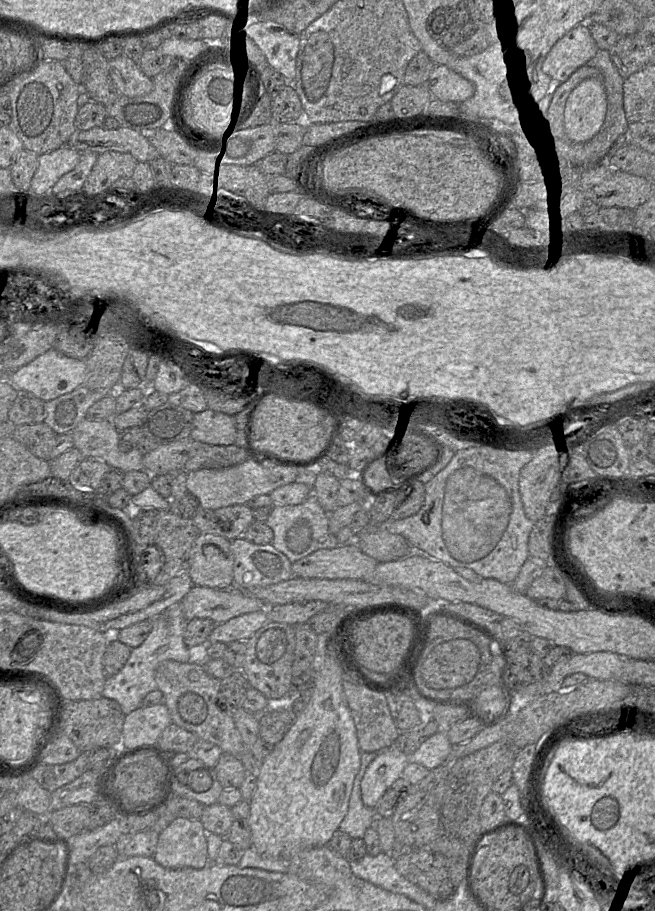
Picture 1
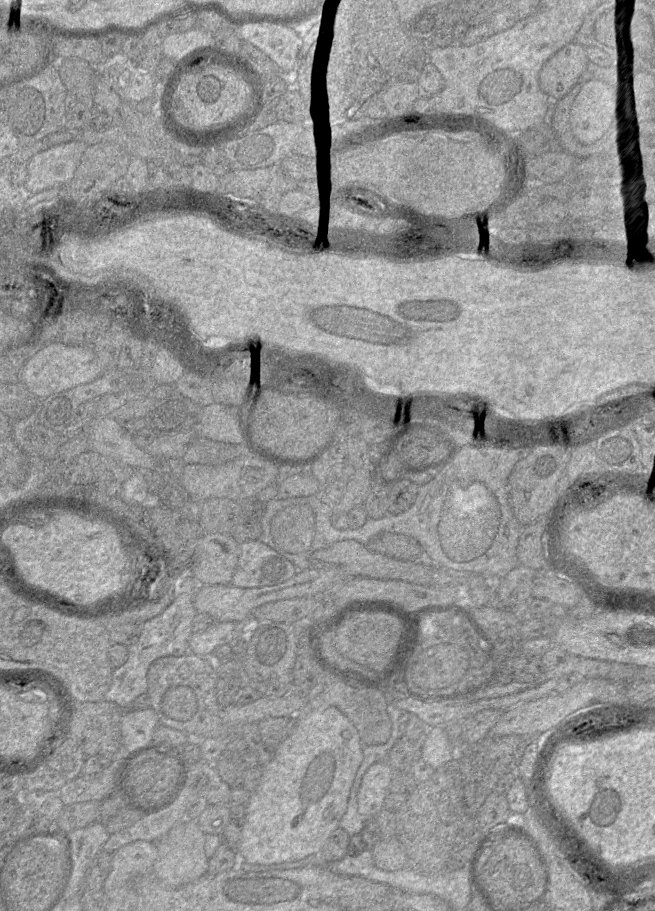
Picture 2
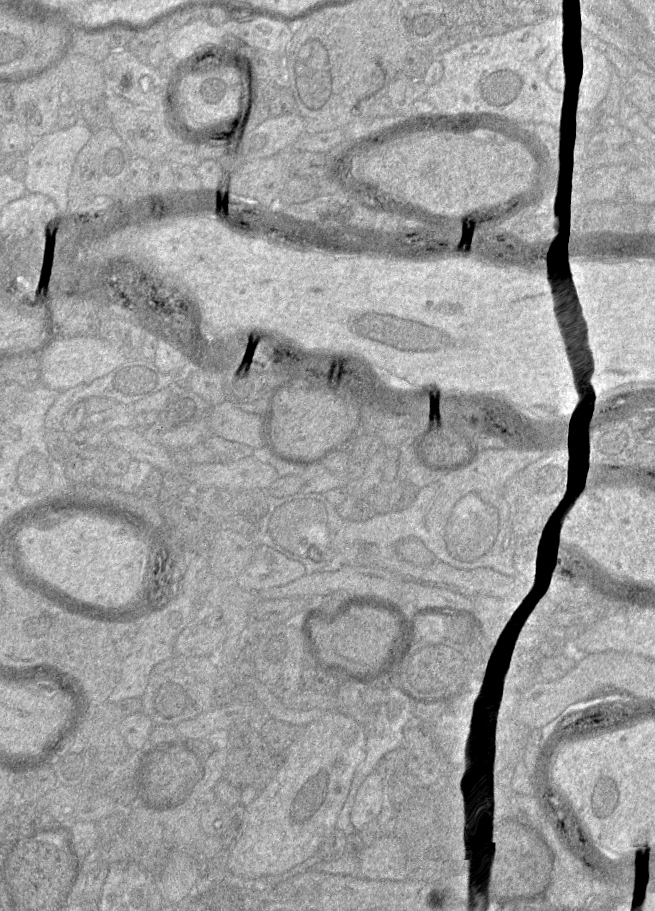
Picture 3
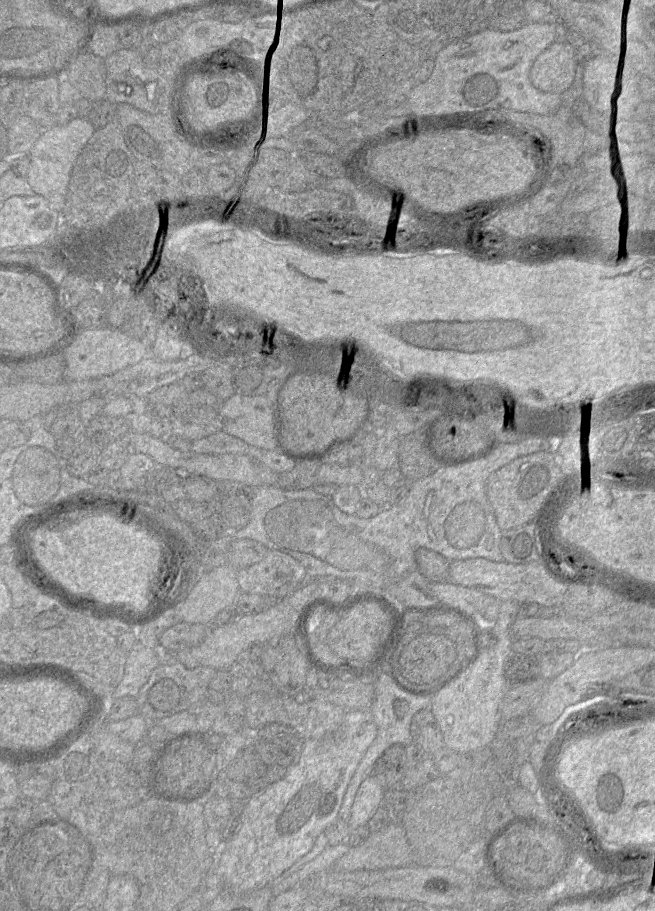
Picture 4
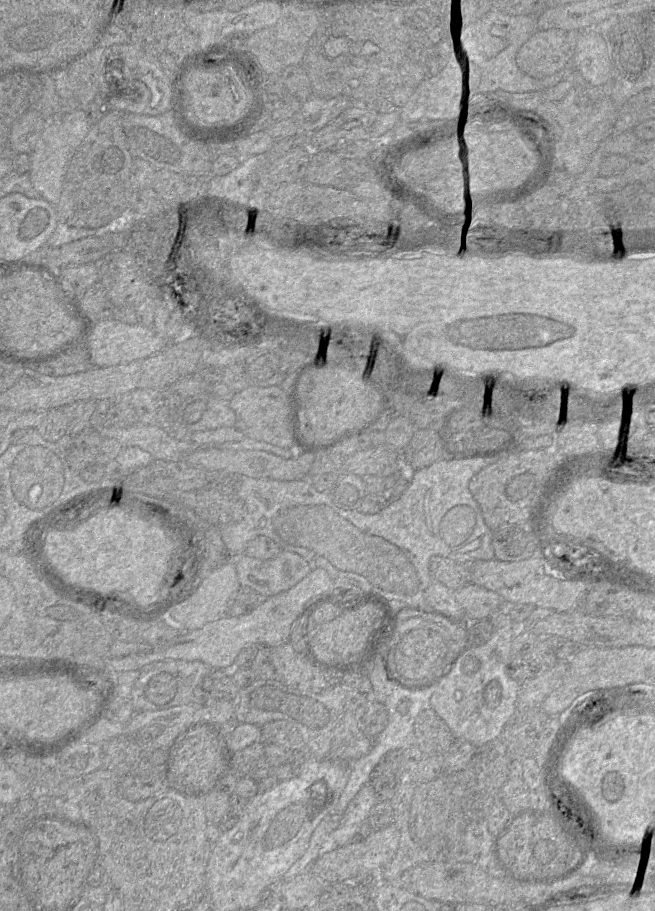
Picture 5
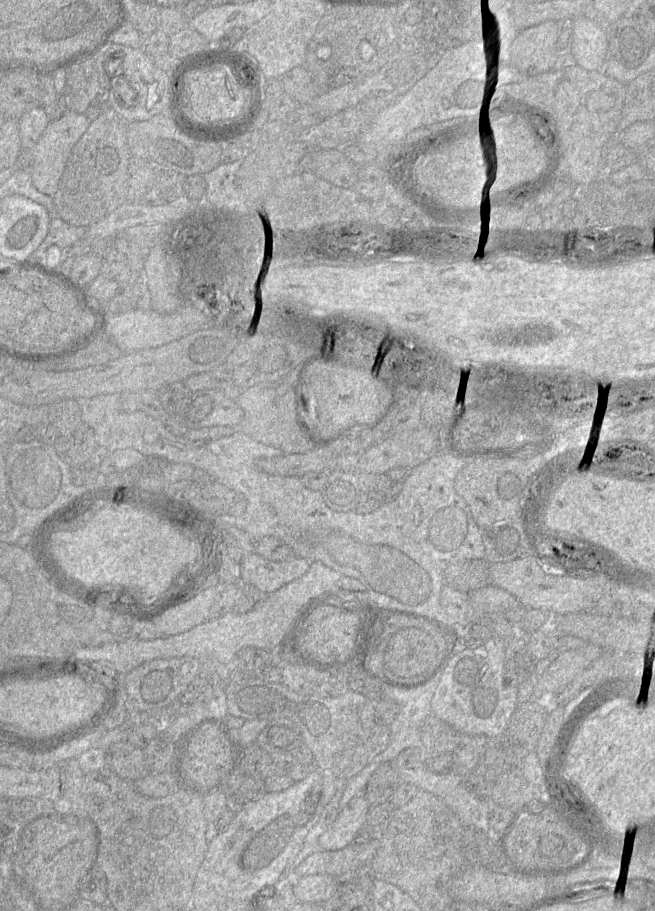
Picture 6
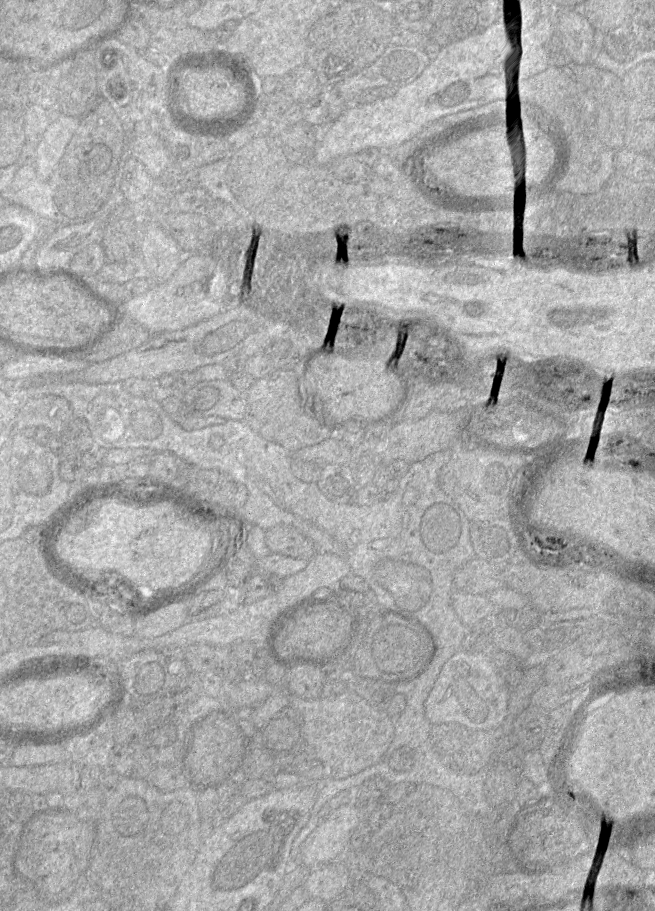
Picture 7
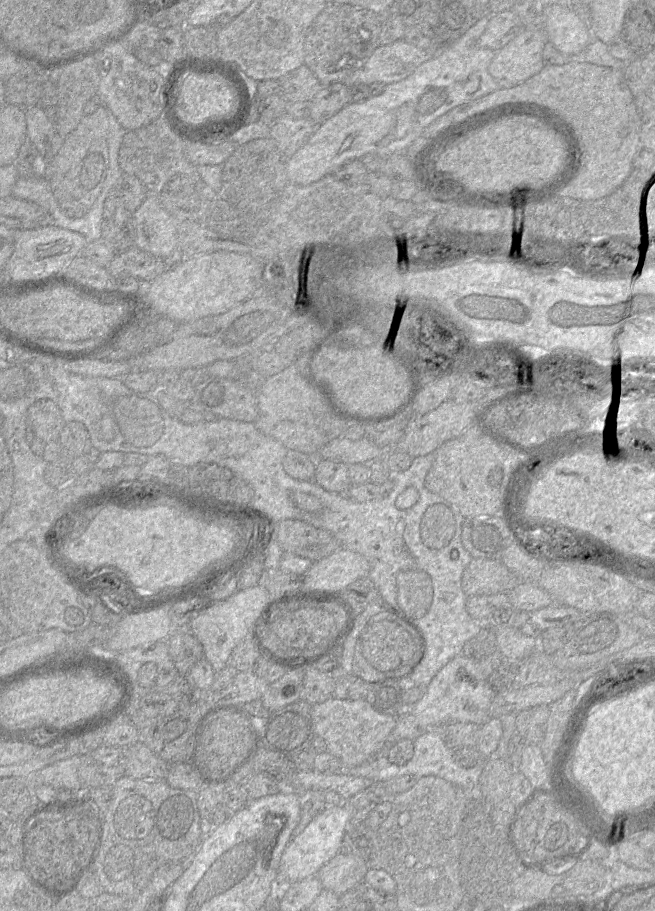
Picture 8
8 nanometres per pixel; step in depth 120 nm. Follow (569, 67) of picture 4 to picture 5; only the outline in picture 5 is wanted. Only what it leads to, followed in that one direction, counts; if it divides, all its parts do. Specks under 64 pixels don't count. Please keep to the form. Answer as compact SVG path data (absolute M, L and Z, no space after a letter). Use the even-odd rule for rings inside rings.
M562 29L536 31L519 49L516 64L534 78L545 78L568 67L567 32Z

